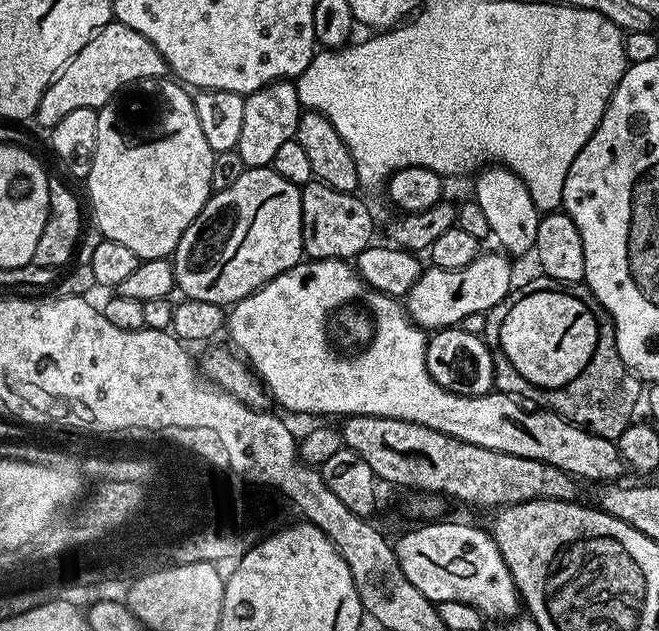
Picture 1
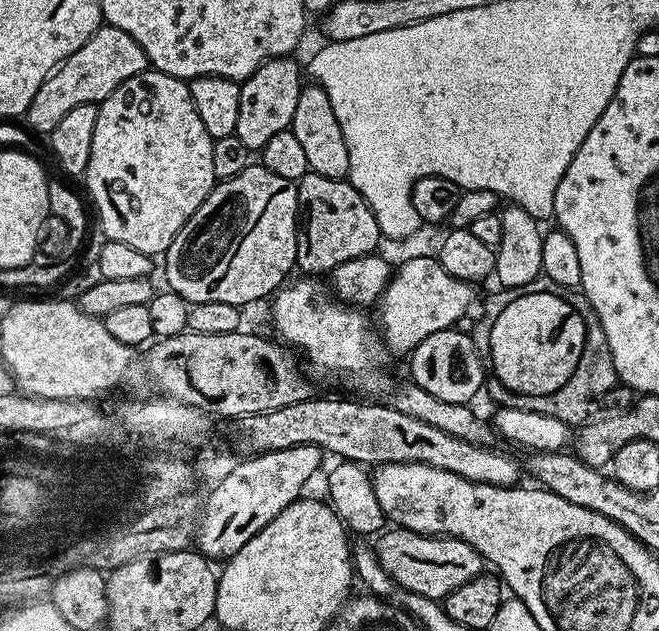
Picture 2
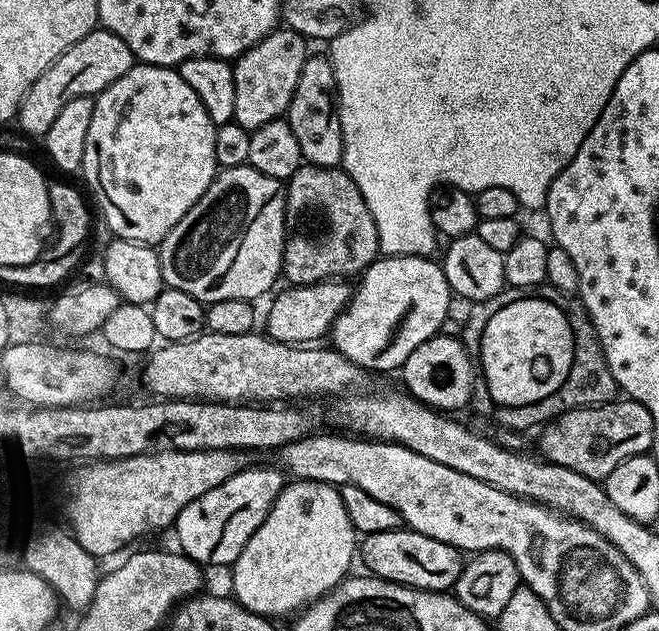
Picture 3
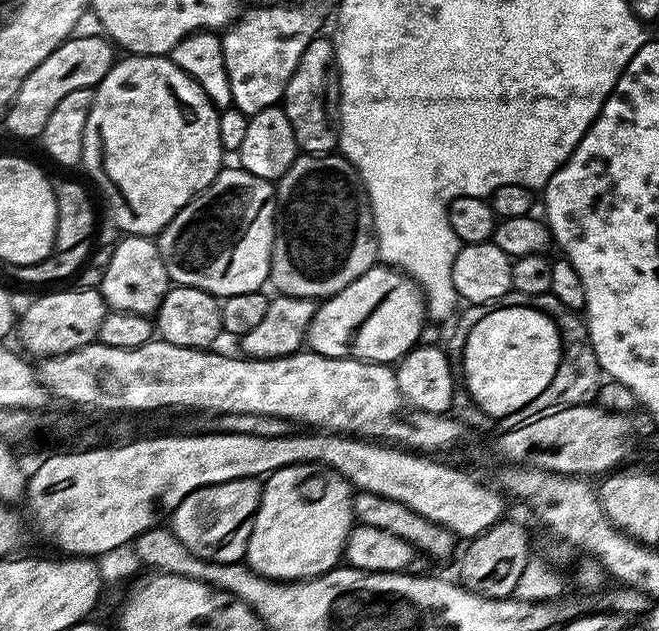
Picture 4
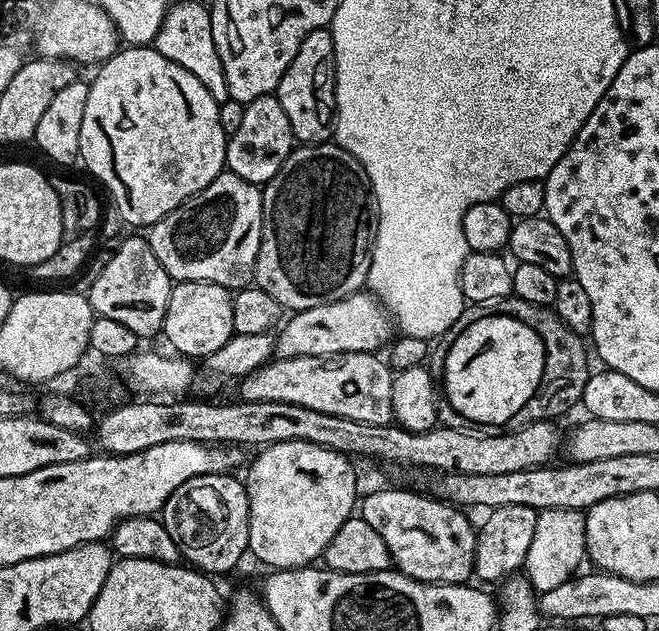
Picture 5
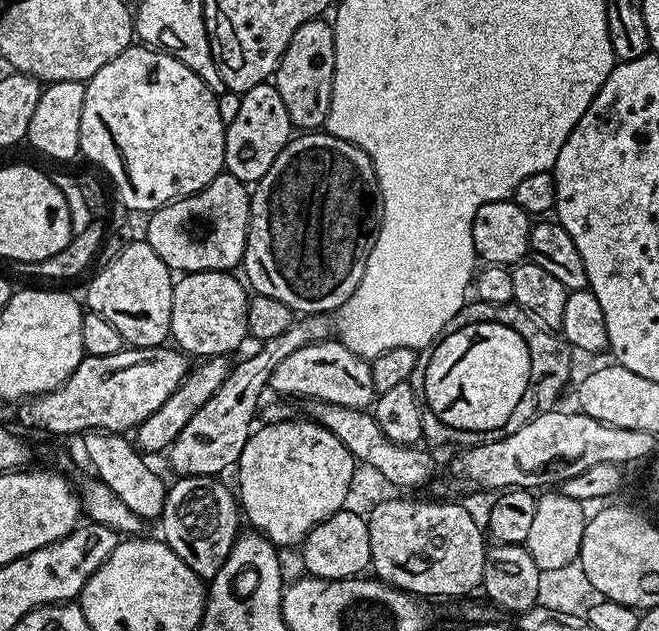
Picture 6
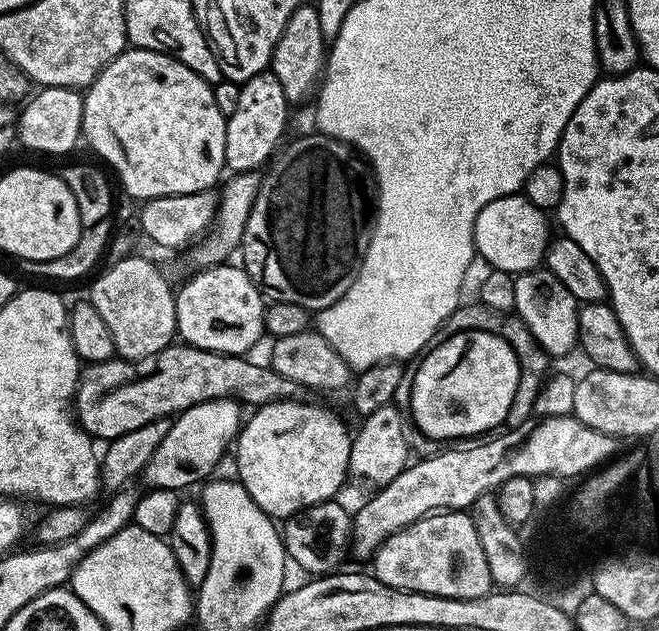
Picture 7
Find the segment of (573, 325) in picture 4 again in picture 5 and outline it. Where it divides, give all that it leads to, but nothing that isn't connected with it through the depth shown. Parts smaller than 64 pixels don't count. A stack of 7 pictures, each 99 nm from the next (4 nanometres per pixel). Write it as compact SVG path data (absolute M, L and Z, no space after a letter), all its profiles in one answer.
M513 294L485 304L468 304L462 310L462 315L464 315L464 320L472 320L472 316L480 318L480 312L487 312L489 316L518 318L522 322L526 322L526 326L530 326L542 338L544 346L542 382L538 386L538 390L534 390L530 402L526 402L523 412L516 415L515 423L517 425L531 424L533 420L552 420L557 418L556 416L562 415L567 408L572 408L575 404L577 407L583 401L586 382L590 375L590 367L588 368L590 348L585 337L570 330L570 326L566 326L566 322L562 322L562 318L558 318L555 308L546 304L526 302L526 298L518 298Z

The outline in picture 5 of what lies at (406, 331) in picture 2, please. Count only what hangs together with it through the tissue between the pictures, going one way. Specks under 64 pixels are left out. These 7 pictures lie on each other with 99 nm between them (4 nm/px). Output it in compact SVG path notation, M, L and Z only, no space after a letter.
M364 290L335 300L332 304L314 306L301 312L293 311L289 316L292 317L289 320L287 317L279 325L274 336L274 352L281 360L299 356L329 356L343 352L376 354L381 351L379 348L385 343L384 348L394 336L394 324L388 315L388 309L375 295Z

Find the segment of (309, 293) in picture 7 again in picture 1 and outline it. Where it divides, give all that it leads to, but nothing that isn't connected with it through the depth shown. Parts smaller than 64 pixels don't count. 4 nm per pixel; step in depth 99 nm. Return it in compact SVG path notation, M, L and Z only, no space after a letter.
M313 182L303 185L302 238L305 253L314 260L355 261L357 254L373 243L372 212L359 200L359 195Z

